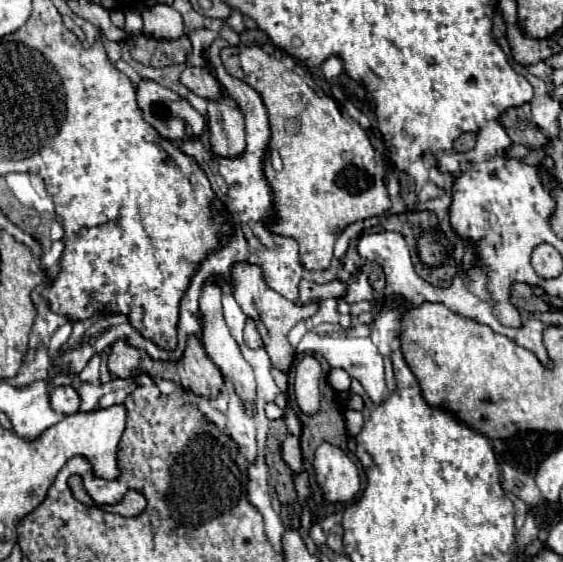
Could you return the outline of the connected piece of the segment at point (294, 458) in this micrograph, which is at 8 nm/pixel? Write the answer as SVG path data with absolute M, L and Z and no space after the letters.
M288 435L284 445L282 445L282 457L284 461L290 465L292 471L300 471L302 469L302 453L300 453L300 439Z

